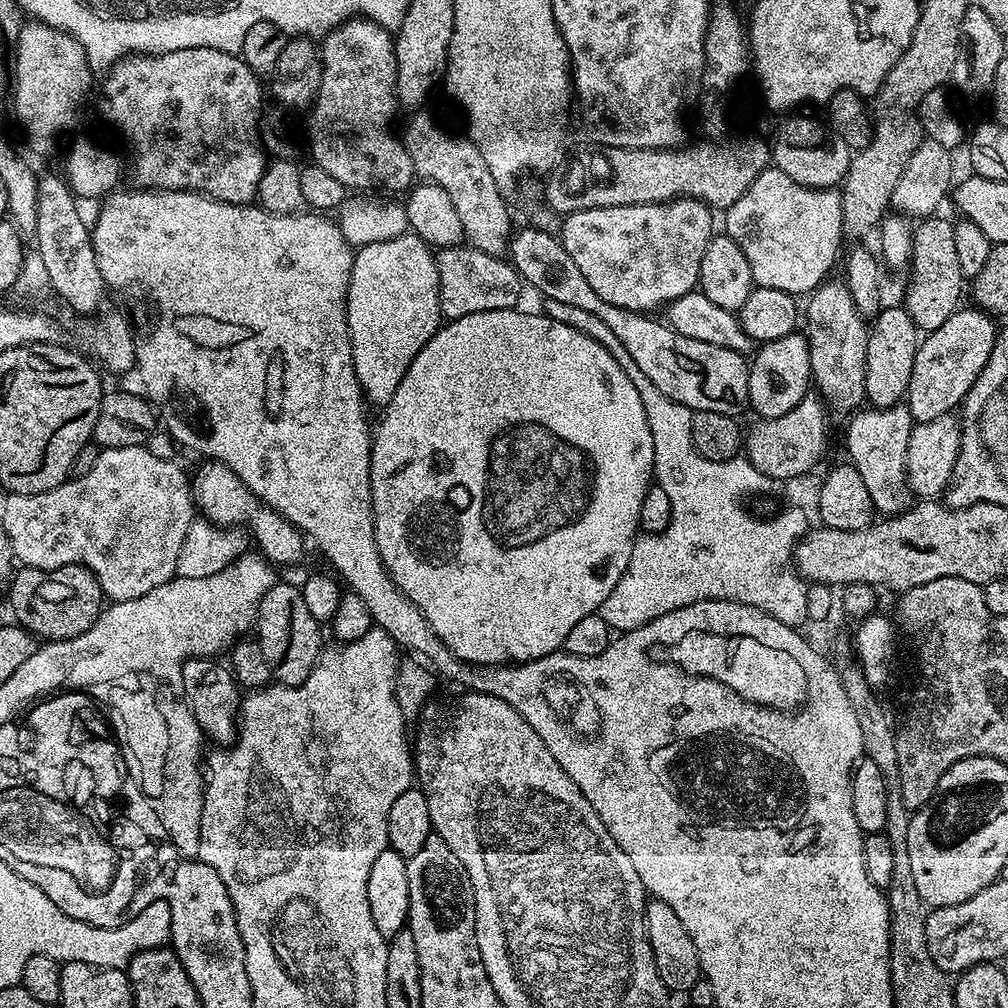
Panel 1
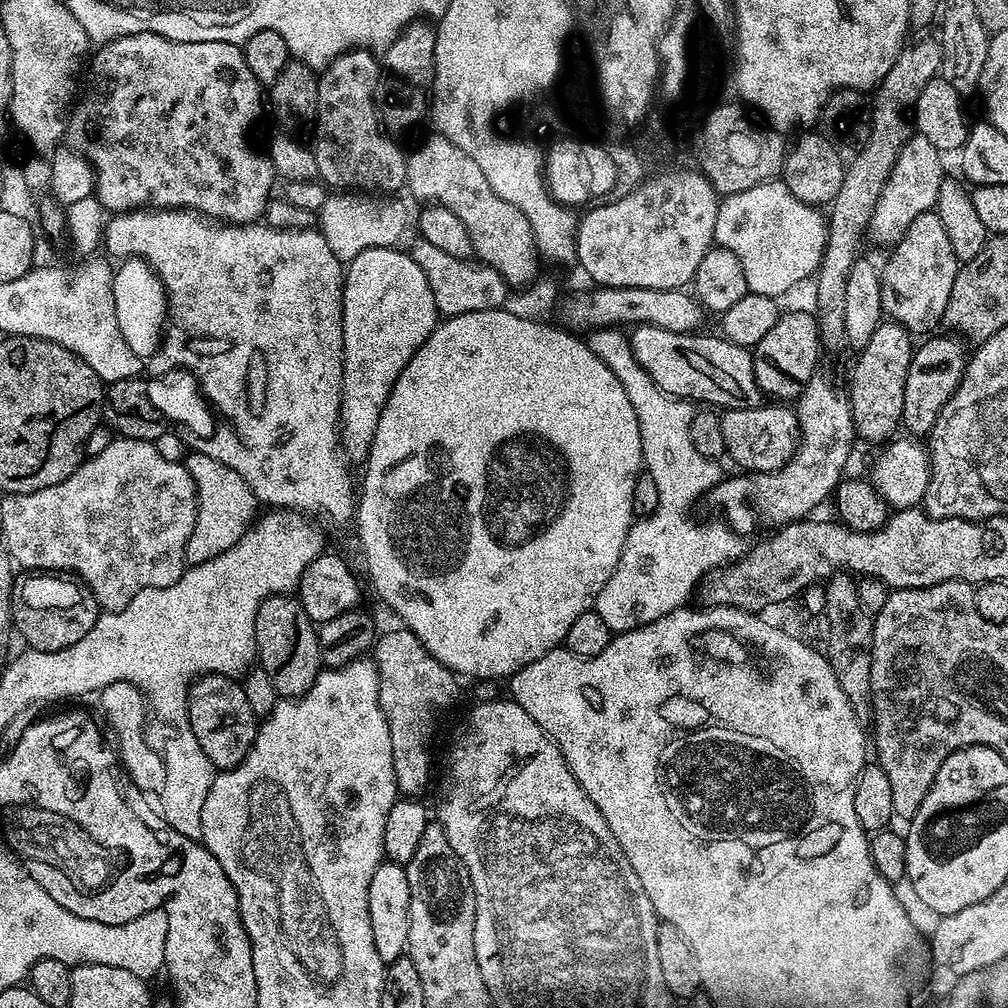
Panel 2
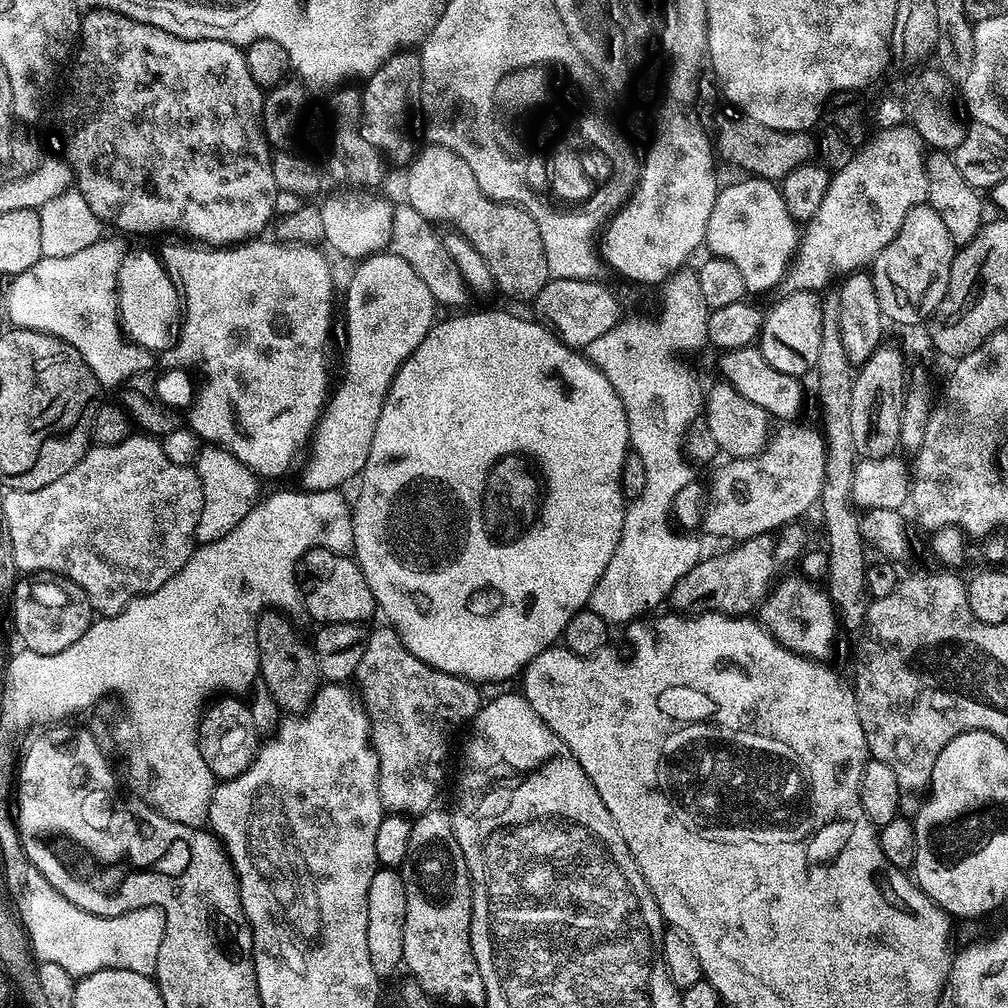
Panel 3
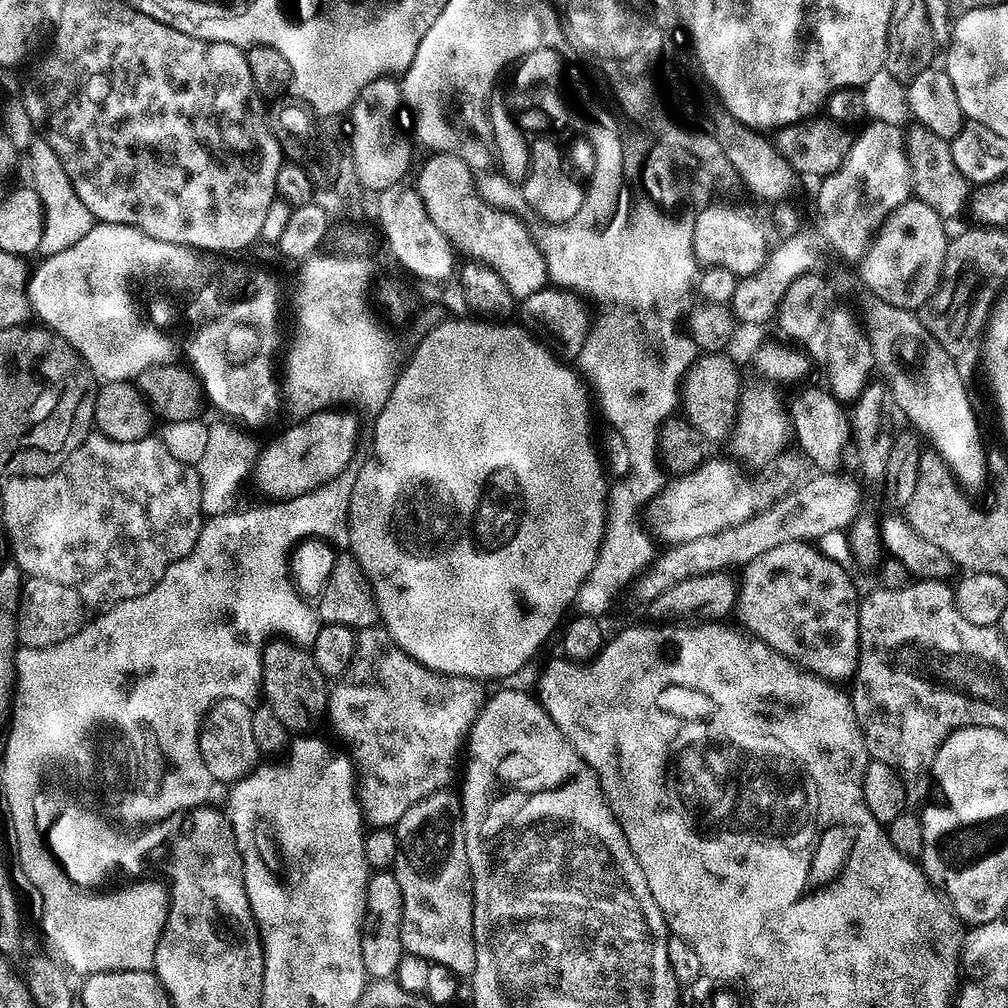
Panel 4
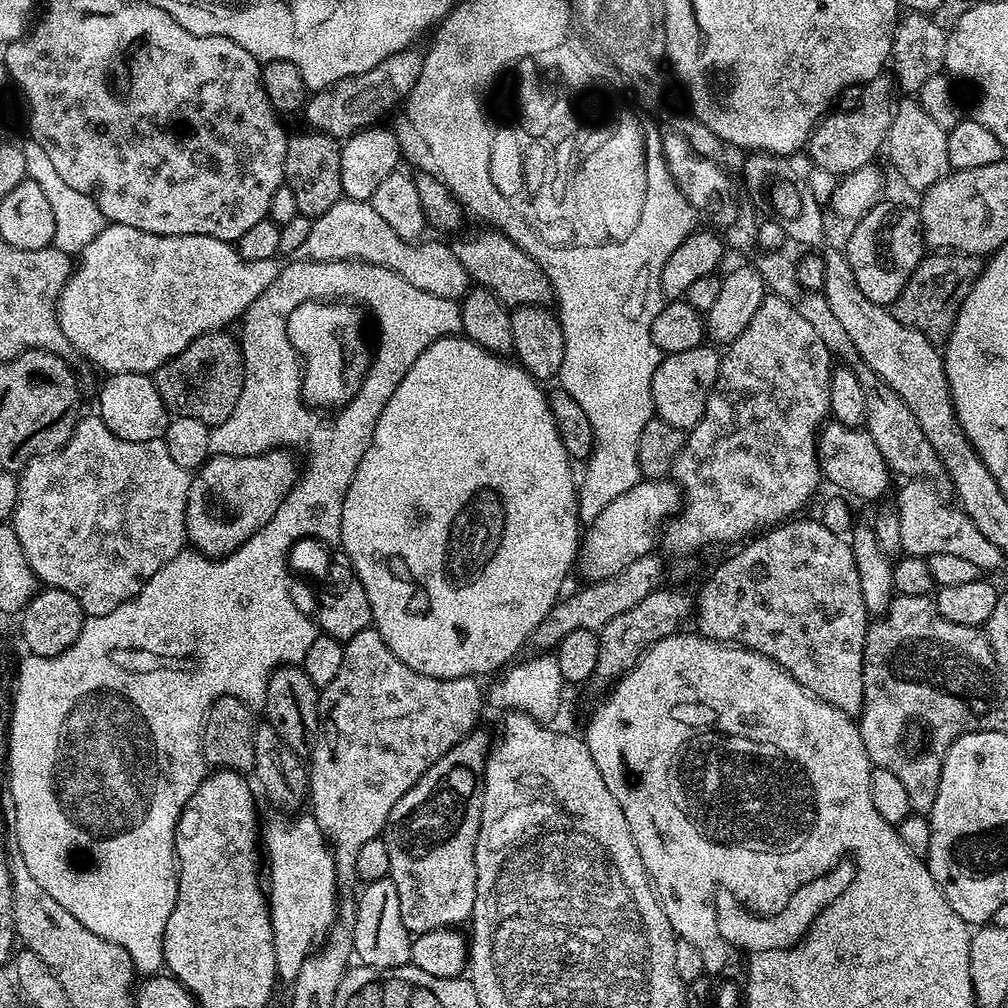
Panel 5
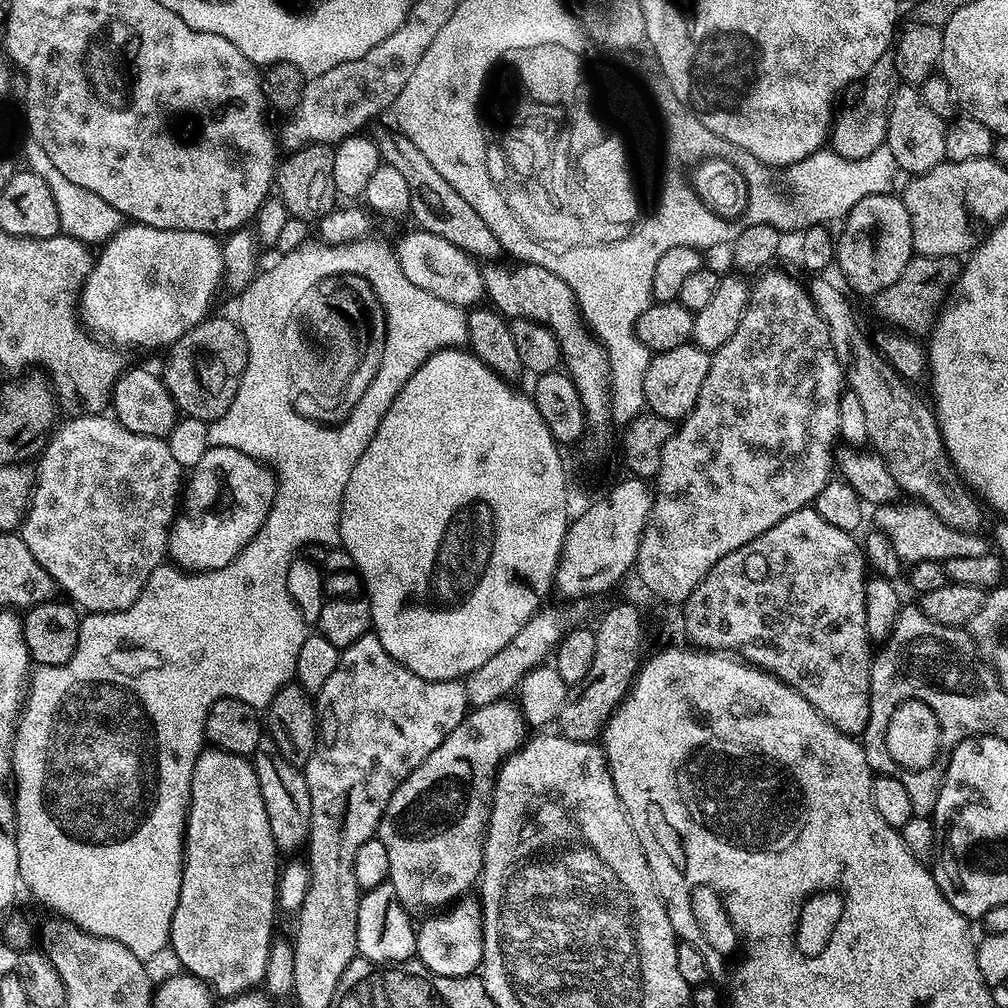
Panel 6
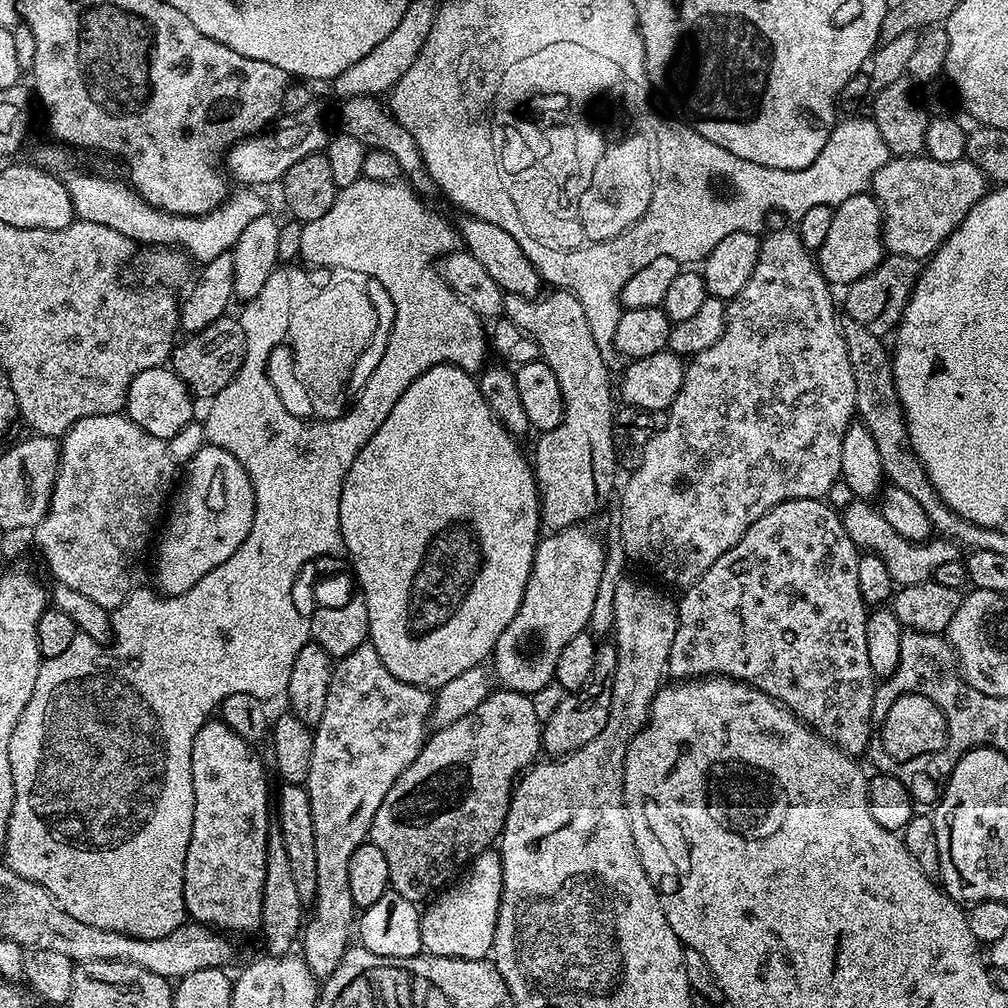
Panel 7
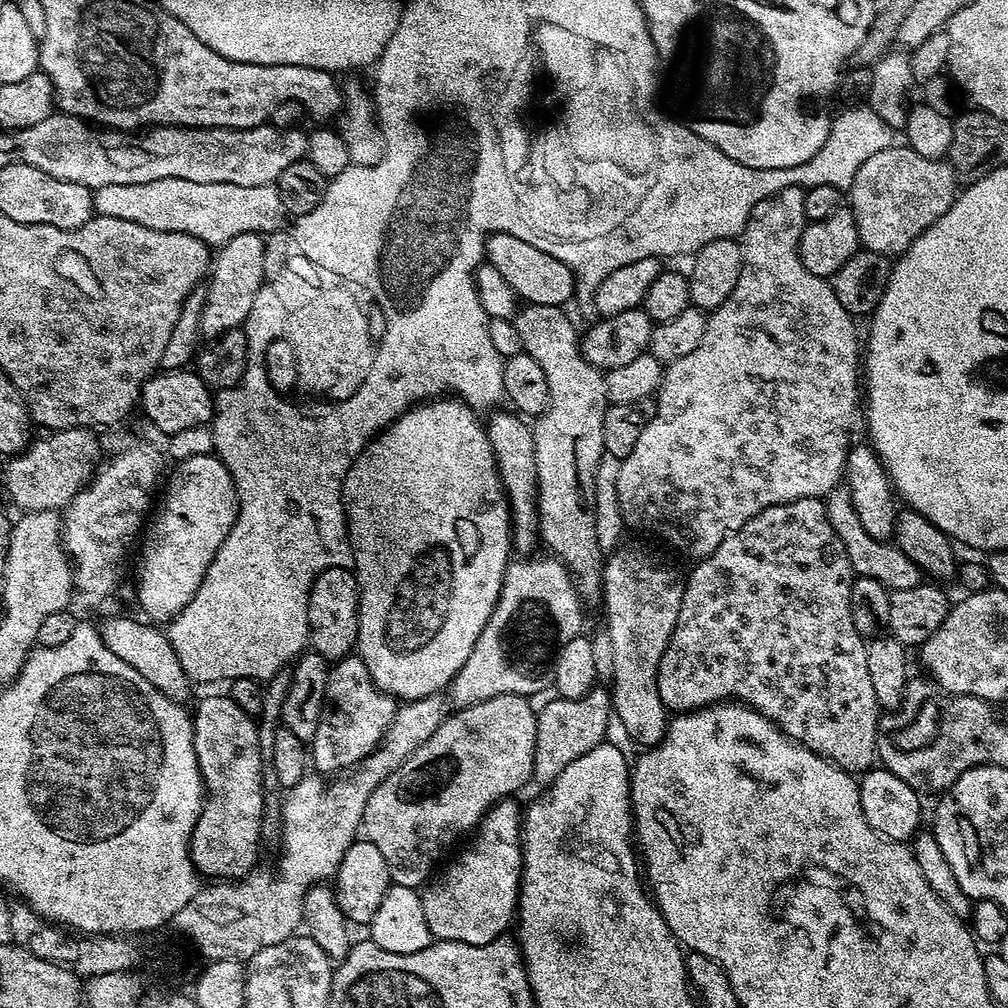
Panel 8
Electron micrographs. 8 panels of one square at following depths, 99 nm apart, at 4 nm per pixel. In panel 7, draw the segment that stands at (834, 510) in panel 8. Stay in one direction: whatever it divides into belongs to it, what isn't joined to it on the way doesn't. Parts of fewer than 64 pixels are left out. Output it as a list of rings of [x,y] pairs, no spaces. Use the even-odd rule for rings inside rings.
[[[856,498],[851,501],[853,504],[848,509],[843,509],[842,519],[844,522],[844,529],[846,534],[856,544],[857,549],[861,553],[872,552],[876,556],[882,558],[882,562],[886,562],[886,570],[890,570],[890,578],[893,585],[903,586],[906,584],[921,584],[924,580],[932,579],[934,570],[938,570],[938,566],[942,566],[942,562],[954,562],[958,558],[958,548],[953,541],[947,538],[933,538],[925,540],[922,544],[915,544],[906,538],[902,538],[902,534],[898,534],[898,530],[894,530],[892,520],[889,517],[880,513],[879,507],[873,506],[872,508],[867,499]]]

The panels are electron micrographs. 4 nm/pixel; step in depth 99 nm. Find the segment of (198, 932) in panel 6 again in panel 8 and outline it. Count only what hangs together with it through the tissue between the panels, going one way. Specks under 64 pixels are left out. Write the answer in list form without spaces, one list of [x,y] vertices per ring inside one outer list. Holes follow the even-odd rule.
[[[231,695],[224,696],[208,696],[200,705],[197,706],[196,712],[191,713],[192,718],[192,745],[194,746],[194,754],[196,755],[196,764],[200,768],[200,779],[204,781],[204,791],[206,799],[203,808],[200,810],[200,817],[192,831],[192,864],[196,867],[197,873],[201,877],[214,876],[210,878],[223,878],[228,882],[235,882],[248,875],[257,867],[256,859],[262,853],[262,845],[260,842],[260,827],[262,826],[262,814],[264,813],[264,779],[262,778],[262,750],[258,742],[258,730],[256,729],[257,721],[250,715],[246,714],[246,710],[242,710],[242,706],[238,706],[232,701]]]

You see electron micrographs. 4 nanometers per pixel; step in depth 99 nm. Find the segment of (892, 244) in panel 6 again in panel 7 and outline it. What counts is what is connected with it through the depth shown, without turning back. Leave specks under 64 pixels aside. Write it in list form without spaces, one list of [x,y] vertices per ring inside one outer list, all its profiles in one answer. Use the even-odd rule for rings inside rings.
[[[859,192],[854,194],[854,198],[846,198],[846,202],[835,205],[834,222],[830,222],[826,242],[822,242],[814,259],[829,285],[847,286],[870,274],[870,270],[877,268],[885,255],[884,216],[880,212],[880,203],[868,192]]]

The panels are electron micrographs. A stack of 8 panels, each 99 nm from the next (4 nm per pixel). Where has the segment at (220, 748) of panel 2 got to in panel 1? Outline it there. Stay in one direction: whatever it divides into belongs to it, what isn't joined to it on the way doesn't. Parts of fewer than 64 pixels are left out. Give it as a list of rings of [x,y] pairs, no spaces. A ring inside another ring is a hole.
[[[193,658],[184,661],[180,668],[179,687],[184,687],[182,693],[188,708],[194,714],[196,724],[203,735],[213,740],[213,745],[228,746],[238,735],[238,717],[242,703],[242,689],[232,675],[231,667],[220,665],[216,658]]]

